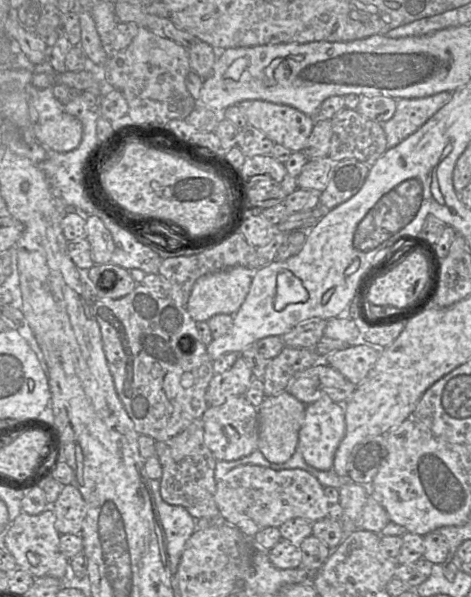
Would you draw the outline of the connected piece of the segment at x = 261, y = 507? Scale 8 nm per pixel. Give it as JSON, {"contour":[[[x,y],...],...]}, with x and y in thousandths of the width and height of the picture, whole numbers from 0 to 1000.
{"contour":[[[539,779],[503,781],[461,806],[456,841],[467,869],[507,884],[529,901],[565,883],[592,884],[616,869],[671,874],[696,868],[703,849],[688,814],[658,792],[637,786],[575,787]]]}

